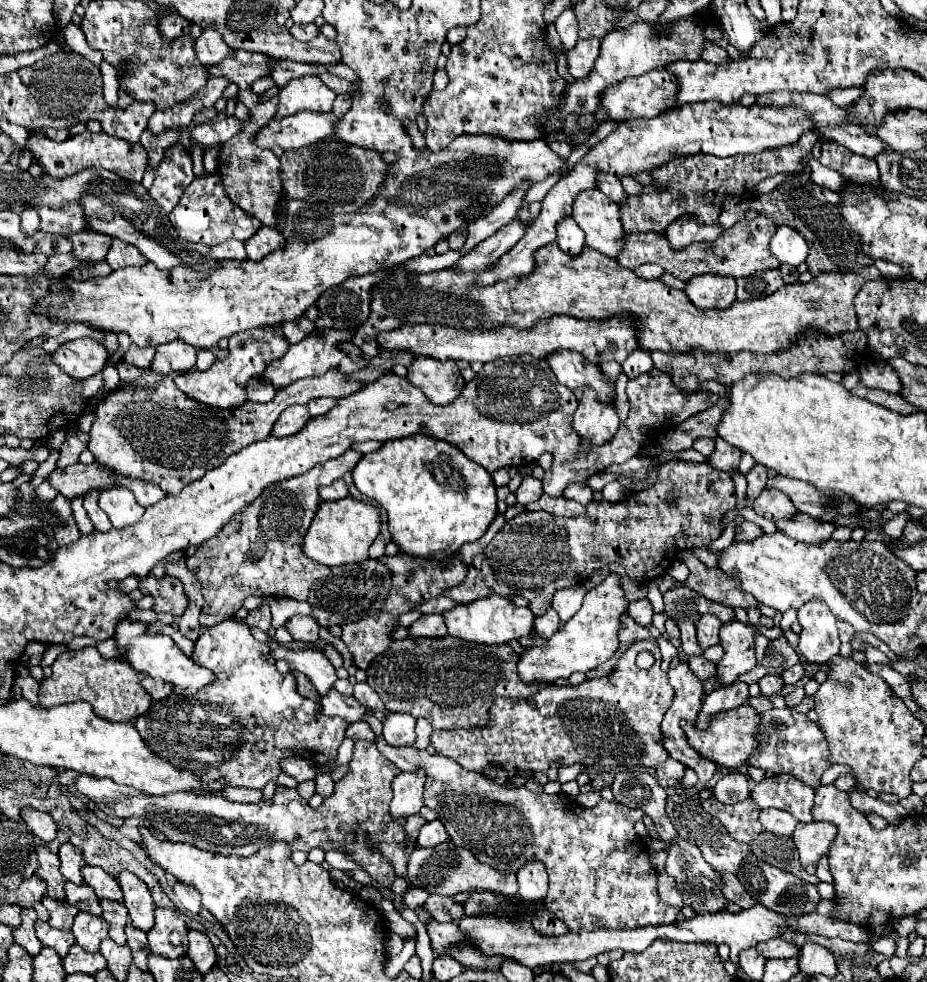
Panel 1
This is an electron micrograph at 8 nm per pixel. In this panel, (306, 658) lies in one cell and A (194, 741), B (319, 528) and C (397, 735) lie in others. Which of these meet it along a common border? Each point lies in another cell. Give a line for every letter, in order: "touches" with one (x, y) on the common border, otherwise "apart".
A: touches (270, 655)
B: apart
C: apart

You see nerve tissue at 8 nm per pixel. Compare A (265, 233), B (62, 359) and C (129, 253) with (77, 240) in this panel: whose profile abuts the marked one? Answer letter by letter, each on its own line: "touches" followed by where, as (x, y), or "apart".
A: apart
B: apart
C: touches (109, 248)

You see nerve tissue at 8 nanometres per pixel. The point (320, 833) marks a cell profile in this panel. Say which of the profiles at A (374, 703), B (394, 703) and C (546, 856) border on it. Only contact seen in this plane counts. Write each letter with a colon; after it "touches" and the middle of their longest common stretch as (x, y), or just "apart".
A: apart
B: apart
C: touches (385, 757)

